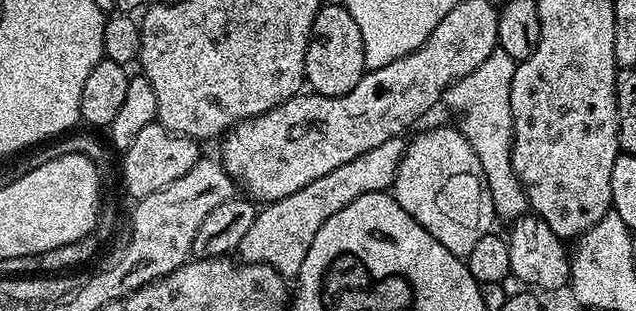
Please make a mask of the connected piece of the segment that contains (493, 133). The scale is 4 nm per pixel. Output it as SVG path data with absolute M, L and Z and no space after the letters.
M498 50L491 53L473 74L461 78L451 85L445 93L445 104L448 104L460 120L457 121L463 136L473 146L481 170L485 170L485 182L493 198L496 217L510 222L528 211L527 196L519 184L517 174L511 161L511 143L513 142L513 116L509 106L509 90L513 86L513 74L517 61L509 54Z

